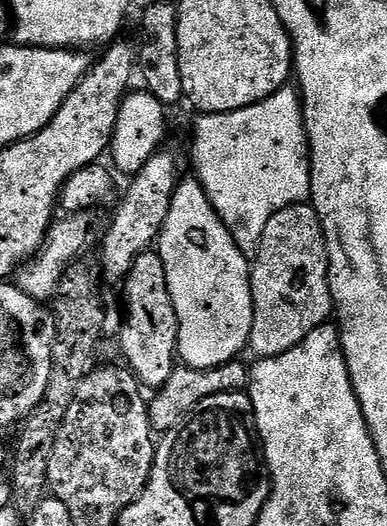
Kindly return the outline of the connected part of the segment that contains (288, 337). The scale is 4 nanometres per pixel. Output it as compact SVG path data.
M307 202L296 203L292 207L276 211L272 215L271 221L264 230L264 236L254 256L254 262L251 264L250 270L252 272L252 308L254 309L254 317L252 318L252 332L248 338L248 347L250 351L253 351L253 356L262 359L273 359L279 355L284 355L288 351L294 350L306 337L310 337L322 324L329 322L333 318L334 304L330 293L330 281L328 280L328 242L324 239L324 230L316 211Z

